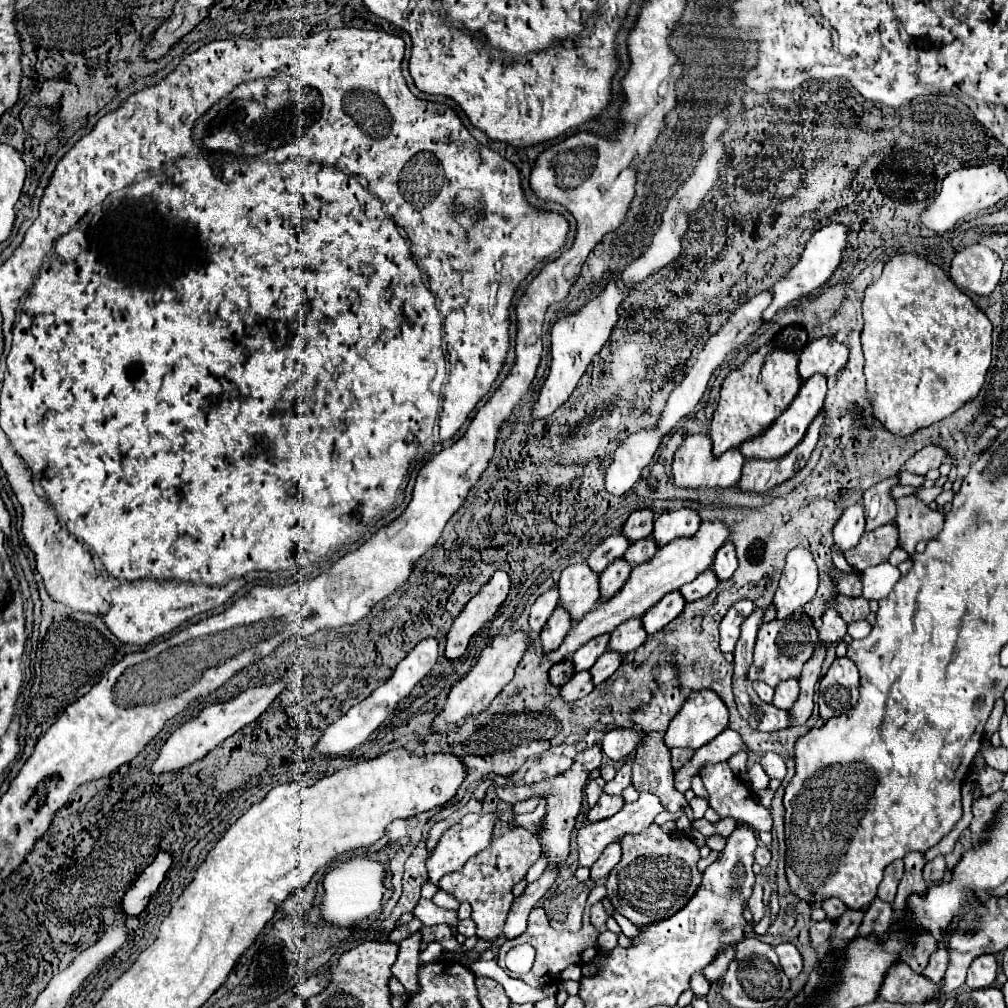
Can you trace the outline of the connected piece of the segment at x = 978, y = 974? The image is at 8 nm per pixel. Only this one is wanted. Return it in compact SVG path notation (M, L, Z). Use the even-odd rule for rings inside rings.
M984 954L978 956L970 968L968 968L968 978L966 978L966 986L970 990L978 990L978 988L988 988L994 980L996 980L996 958L992 954Z

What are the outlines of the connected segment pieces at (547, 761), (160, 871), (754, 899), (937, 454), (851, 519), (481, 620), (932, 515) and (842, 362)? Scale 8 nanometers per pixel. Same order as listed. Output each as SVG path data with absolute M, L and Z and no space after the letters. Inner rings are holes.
M544 754L534 766L528 768L528 772L524 774L524 782L526 784L534 784L534 782L542 782L546 778L564 774L570 766L572 766L572 758L566 756L554 756L554 754Z
M160 852L156 860L140 874L140 878L134 882L134 886L124 894L124 904L122 910L130 916L140 914L152 896L158 892L160 884L166 880L166 874L172 866L172 854L170 852Z
M754 884L754 892L747 904L753 916L753 922L757 924L764 916L764 904L762 904L762 886Z
M926 446L920 452L916 452L912 458L908 458L904 468L908 472L912 472L912 474L926 476L928 470L938 468L944 462L944 456L946 456L944 448L940 448L940 446Z
M854 504L844 510L840 520L834 526L834 546L840 554L844 554L848 548L854 548L860 542L860 536L864 534L864 512L862 504Z
M502 570L494 572L490 582L466 604L466 608L454 620L446 644L448 660L456 660L458 654L466 652L470 638L482 626L488 626L494 620L498 608L502 606L508 594L510 594L510 576Z
M904 496L896 500L896 524L898 524L898 546L910 556L920 540L938 536L944 524L944 514L930 510L916 496Z
M832 336L818 338L810 342L800 354L798 362L800 380L806 382L814 374L824 374L826 378L830 378L846 366L846 360L848 360L848 350L844 344L836 342Z

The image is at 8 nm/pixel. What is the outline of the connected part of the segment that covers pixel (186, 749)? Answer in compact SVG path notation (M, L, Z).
M284 676L282 680L270 684L270 686L258 686L258 688L248 688L246 692L242 692L240 696L228 700L228 702L222 702L222 704L212 704L212 706L206 706L198 718L182 724L168 740L166 744L162 746L156 762L152 764L150 772L154 776L158 774L174 774L174 772L180 772L182 768L202 760L212 748L216 748L218 744L222 744L226 738L230 738L232 734L236 734L238 730L242 730L244 726L248 726L250 722L254 722L260 714L266 712L266 708L274 702L274 698L286 688L286 684L290 682L288 676Z

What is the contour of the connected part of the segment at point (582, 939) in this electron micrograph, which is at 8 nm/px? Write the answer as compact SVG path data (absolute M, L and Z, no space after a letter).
M594 886L594 888L592 888L592 892L590 892L590 896L588 896L588 902L586 902L584 922L582 922L580 932L560 932L560 930L554 930L554 928L548 924L548 918L546 918L544 908L540 908L540 906L534 908L534 910L530 912L528 930L526 930L522 936L518 936L518 938L514 938L514 940L506 940L506 942L500 946L498 951L498 965L508 972L504 965L506 952L508 952L510 948L514 948L516 944L530 942L530 944L536 948L536 960L534 960L532 970L530 970L528 974L512 974L512 972L508 972L508 974L514 976L514 978L524 980L526 984L530 984L530 986L534 986L534 988L538 988L538 986L546 986L546 984L558 980L558 974L560 974L566 966L570 966L570 964L588 964L588 962L598 954L598 948L596 948L598 932L596 932L596 928L590 924L590 908L592 908L594 902L598 902L598 900L604 898L604 896L606 896L606 888L604 888L604 886Z

